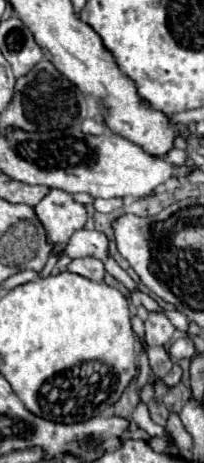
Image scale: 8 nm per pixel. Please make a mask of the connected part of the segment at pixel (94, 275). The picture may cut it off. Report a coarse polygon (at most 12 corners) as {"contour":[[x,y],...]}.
{"contour":[[95,257],[73,259],[67,271],[103,281],[105,267]]}

